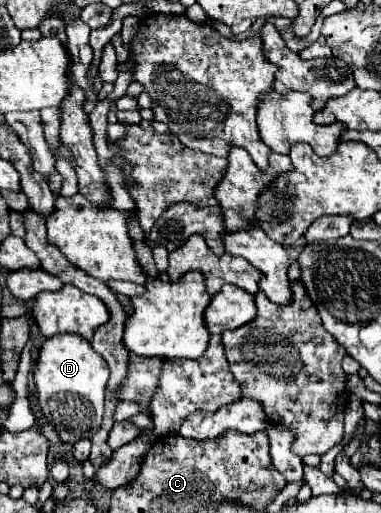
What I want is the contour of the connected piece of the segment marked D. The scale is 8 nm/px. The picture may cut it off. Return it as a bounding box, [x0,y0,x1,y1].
[33,334,109,444]

